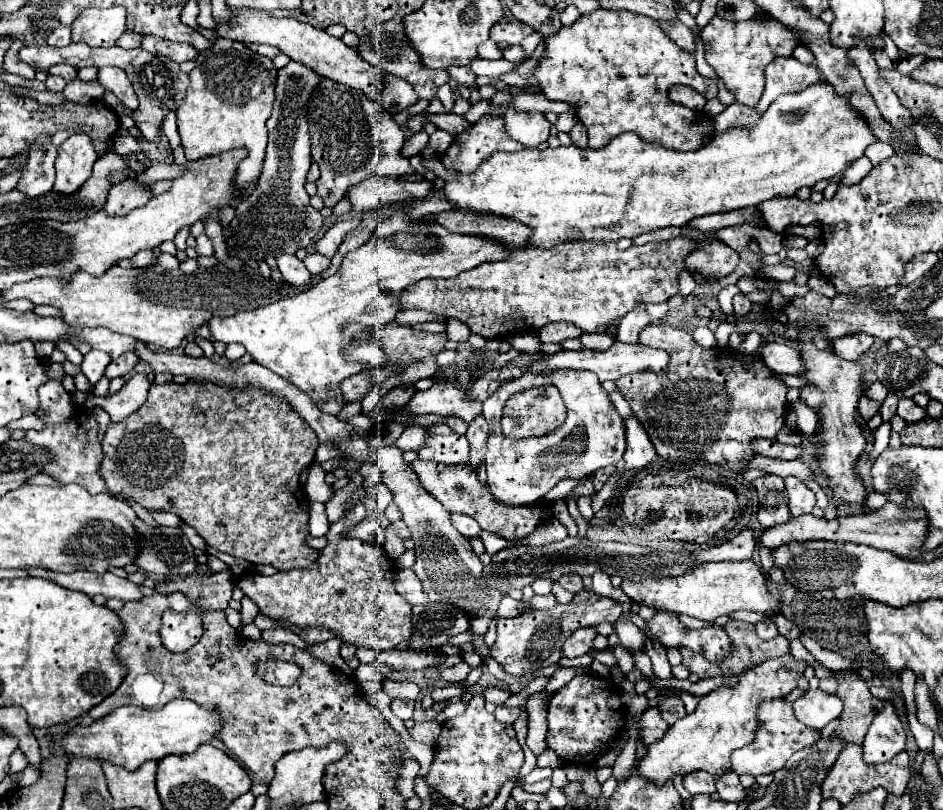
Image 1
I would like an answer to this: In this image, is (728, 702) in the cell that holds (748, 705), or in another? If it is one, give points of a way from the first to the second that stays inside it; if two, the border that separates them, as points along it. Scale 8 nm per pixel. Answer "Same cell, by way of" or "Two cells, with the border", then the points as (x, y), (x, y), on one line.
Same cell, by way of (738, 703)

